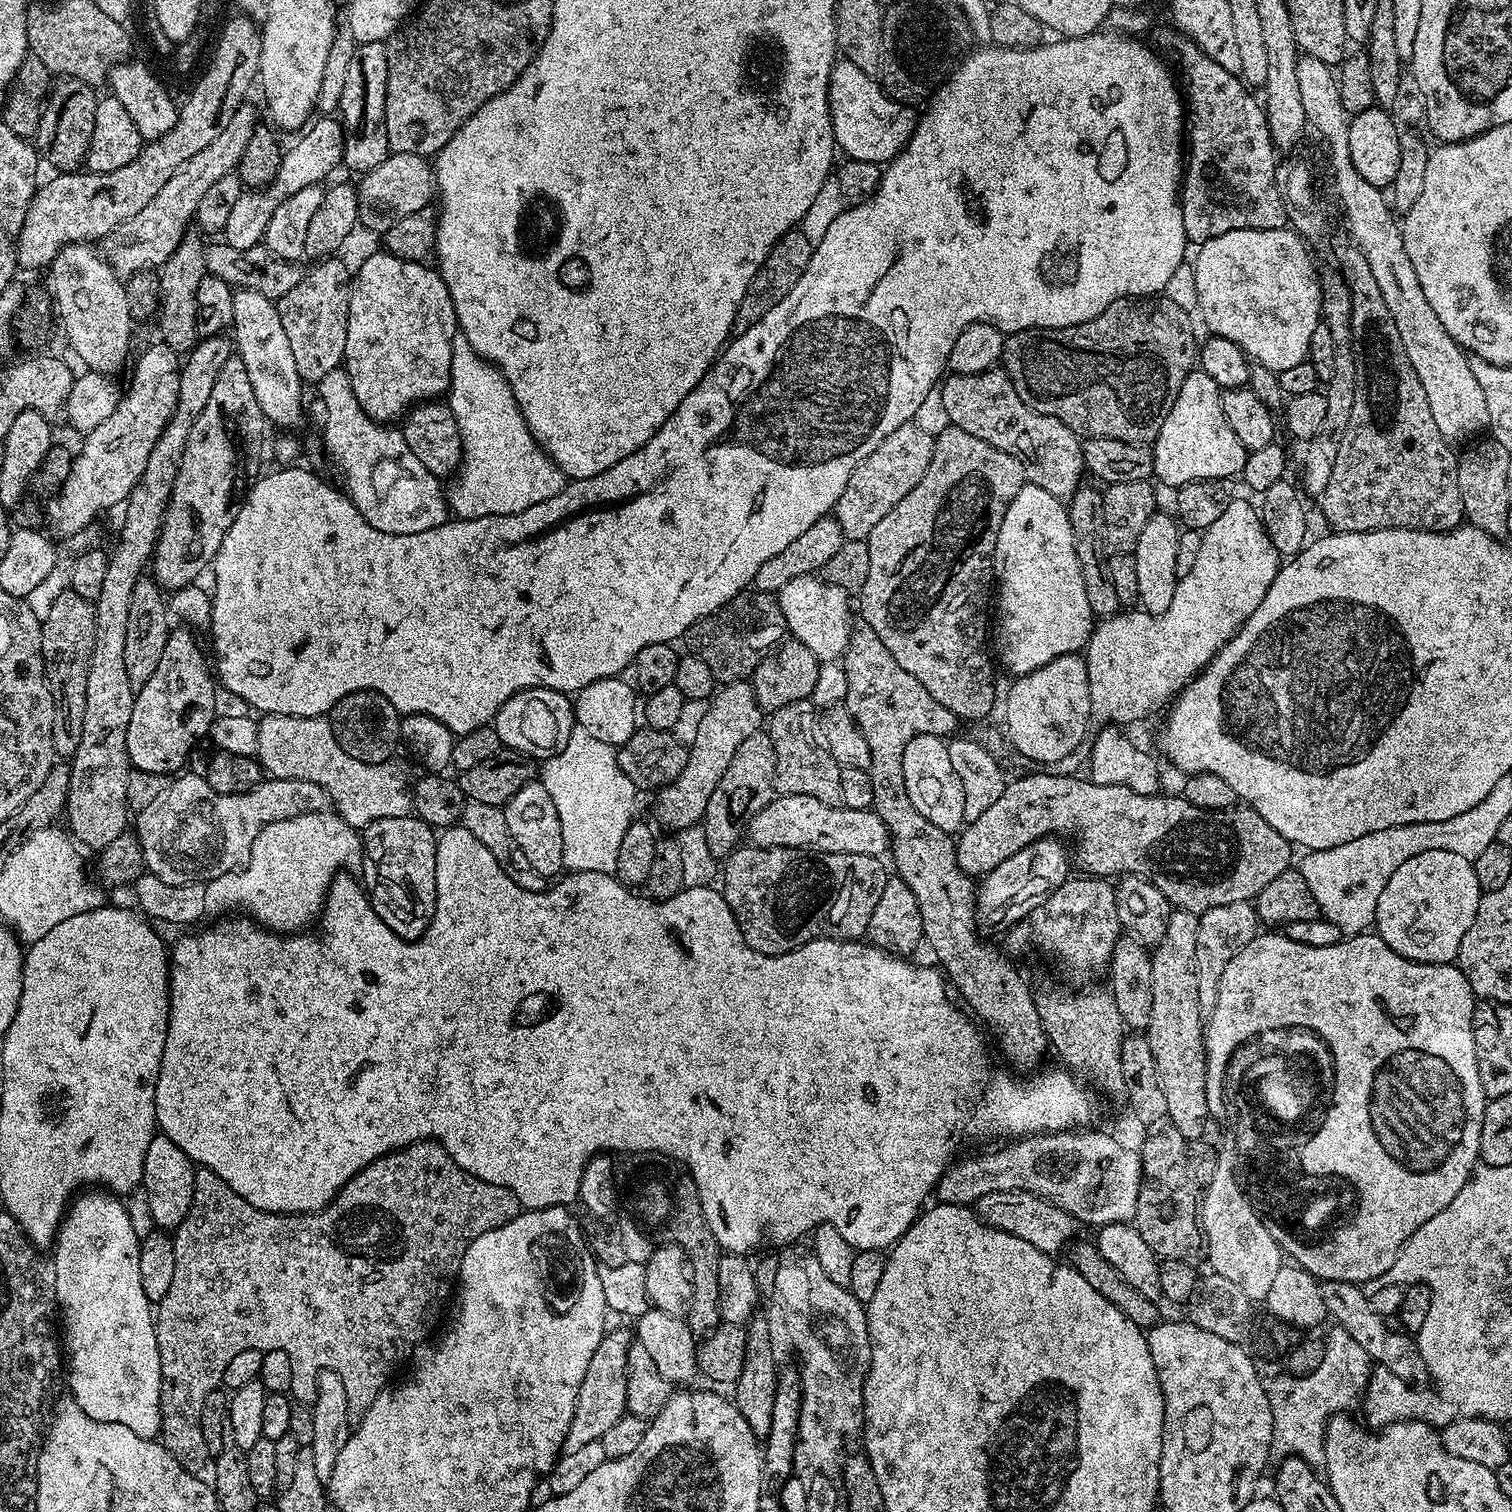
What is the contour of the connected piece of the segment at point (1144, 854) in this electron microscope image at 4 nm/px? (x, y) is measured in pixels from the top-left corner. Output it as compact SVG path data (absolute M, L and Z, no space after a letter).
M1036 770L1033 776L1020 776L1017 780L1009 779L1004 785L1002 795L984 813L978 814L978 818L967 821L966 827L962 832L962 837L964 836L965 842L968 843L965 848L964 845L962 848L962 864L965 869L972 870L972 867L976 867L980 874L987 874L994 870L994 866L998 866L998 862L1006 862L1006 858L1018 854L1018 850L1030 846L1036 840L1073 836L1076 839L1074 864L1075 867L1077 864L1084 871L1081 873L1087 874L1092 878L1119 878L1125 874L1141 876L1149 880L1154 886L1158 886L1158 890L1162 890L1162 894L1168 899L1169 905L1173 909L1197 914L1210 910L1214 906L1230 906L1230 902L1255 901L1256 895L1262 890L1266 890L1266 886L1270 882L1274 882L1274 878L1278 878L1278 874L1289 871L1291 864L1288 863L1292 860L1293 845L1289 844L1286 838L1282 838L1282 834L1278 834L1278 830L1274 830L1274 826L1270 826L1266 822L1266 818L1262 818L1262 814L1258 814L1253 808L1236 806L1231 810L1223 812L1211 812L1210 810L1201 810L1198 806L1194 806L1180 794L1176 794L1176 796L1164 796L1164 794L1147 796L1146 794L1136 794L1126 786L1096 785L1089 778L1079 780L1076 776L1051 776L1048 772L1051 771Z

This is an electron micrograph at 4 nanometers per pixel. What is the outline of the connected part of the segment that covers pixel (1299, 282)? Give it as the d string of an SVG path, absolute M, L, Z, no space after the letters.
M1288 226L1274 230L1230 230L1203 241L1194 259L1194 282L1198 282L1198 316L1204 319L1207 331L1234 342L1249 361L1261 363L1277 374L1289 366L1305 363L1310 337L1322 322L1320 279L1307 247L1300 233Z

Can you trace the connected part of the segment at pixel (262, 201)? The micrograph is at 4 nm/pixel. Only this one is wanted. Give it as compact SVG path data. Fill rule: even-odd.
M336 118L320 119L324 120L318 121L319 119L317 119L303 133L305 136L289 152L287 149L281 155L278 174L272 184L263 190L245 190L238 198L238 203L234 206L234 211L230 213L230 219L224 227L223 243L234 246L234 250L250 250L250 246L261 243L266 234L266 226L270 226L270 214L274 214L274 210L278 210L278 206L283 200L290 198L290 194L298 194L298 190L306 190L306 186L327 181L329 179L327 176L336 167L338 169L341 167L344 158L345 127Z

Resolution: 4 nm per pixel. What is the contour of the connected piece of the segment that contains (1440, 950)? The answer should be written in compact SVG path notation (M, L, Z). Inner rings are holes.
M1426 850L1422 854L1414 854L1414 858L1406 858L1406 862L1390 874L1390 882L1382 886L1375 935L1380 936L1392 952L1407 960L1423 964L1451 964L1458 954L1458 946L1462 946L1462 934L1470 930L1470 922L1474 922L1474 914L1478 914L1481 895L1472 861L1462 858L1462 854L1450 854L1450 850Z

